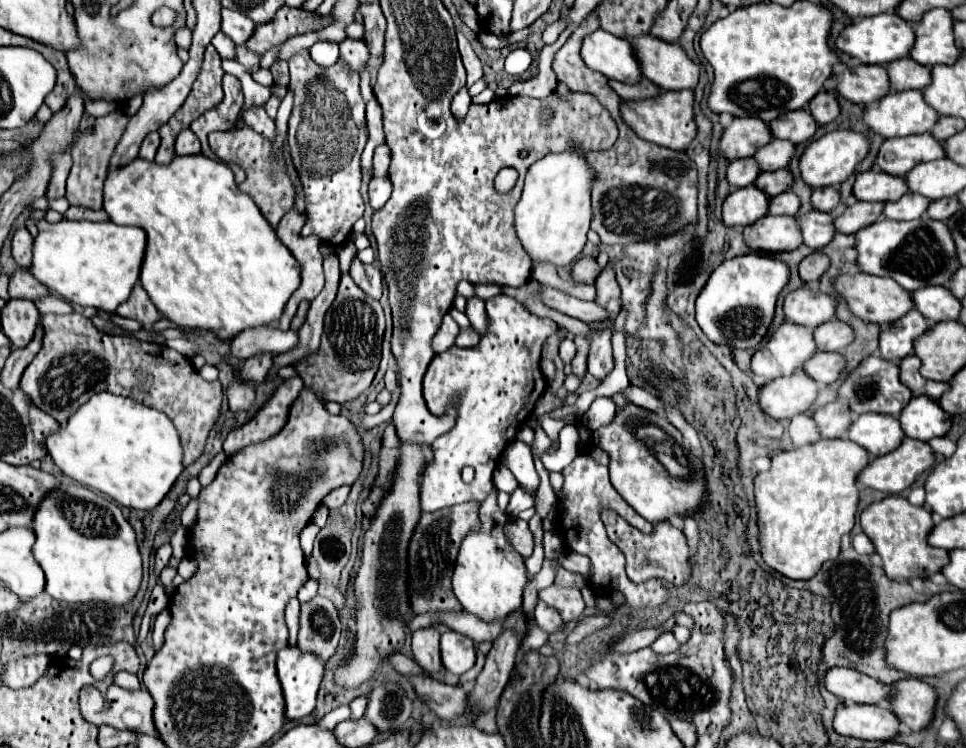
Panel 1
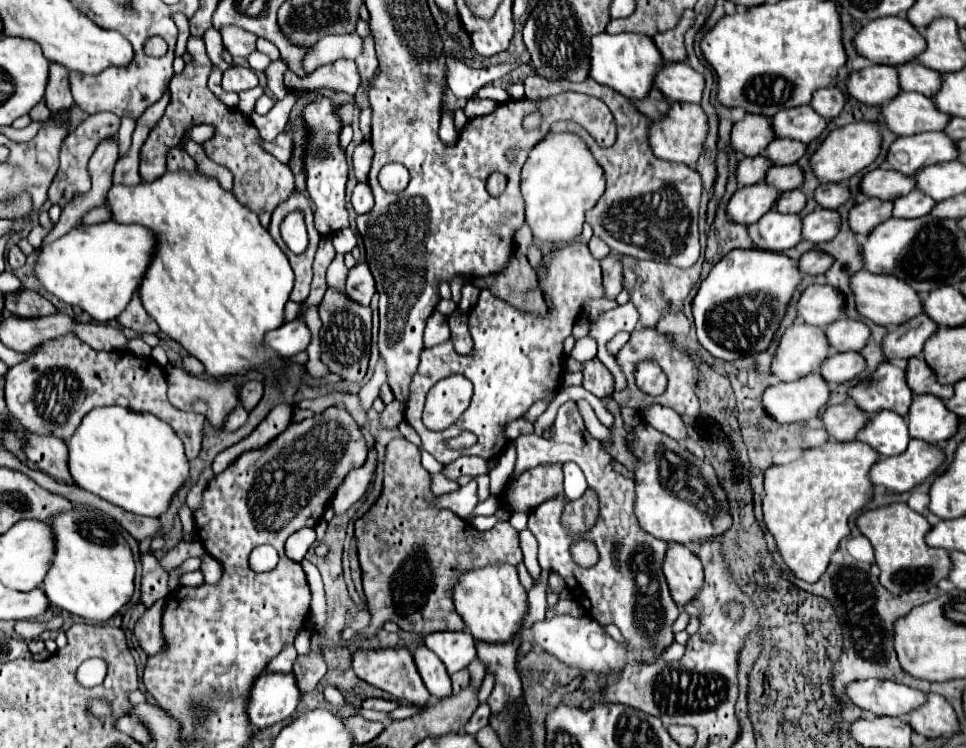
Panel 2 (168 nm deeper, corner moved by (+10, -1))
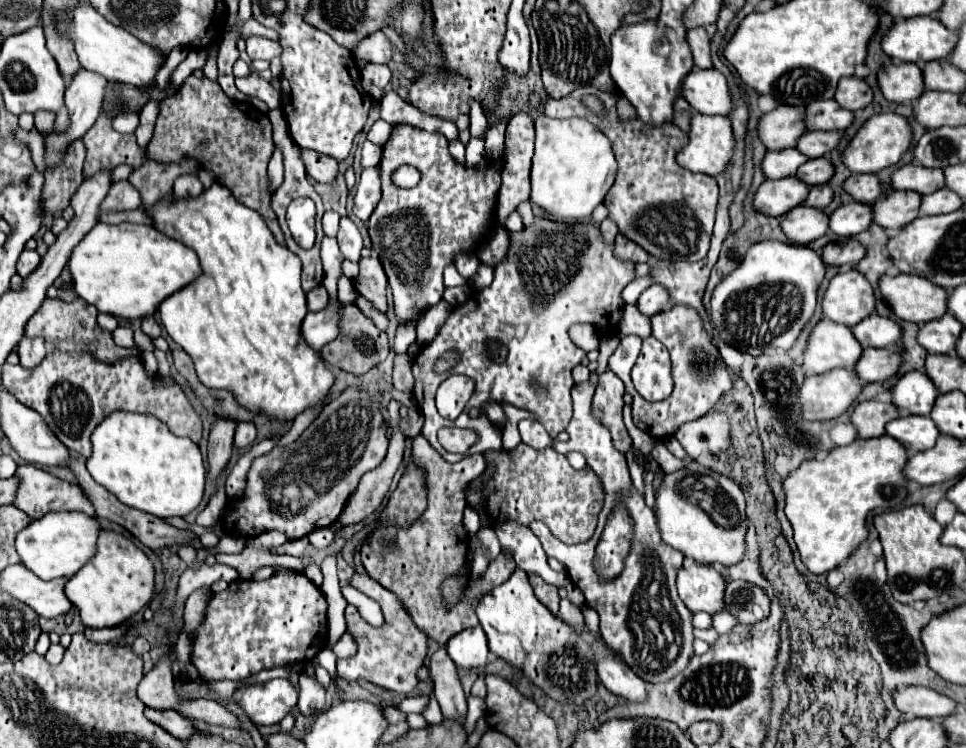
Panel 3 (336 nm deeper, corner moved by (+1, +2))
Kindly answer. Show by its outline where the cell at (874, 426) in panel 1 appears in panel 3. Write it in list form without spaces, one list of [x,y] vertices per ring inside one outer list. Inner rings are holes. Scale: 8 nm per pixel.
[[[900,416],[886,424],[886,434],[896,438],[908,452],[908,456],[932,448],[938,438],[938,428],[928,416]]]

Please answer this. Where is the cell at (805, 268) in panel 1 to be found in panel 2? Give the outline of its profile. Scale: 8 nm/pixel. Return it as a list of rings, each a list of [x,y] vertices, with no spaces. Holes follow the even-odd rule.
[[[811,249],[799,259],[799,269],[809,275],[821,275],[833,265],[833,261],[835,261],[833,255],[819,249]]]

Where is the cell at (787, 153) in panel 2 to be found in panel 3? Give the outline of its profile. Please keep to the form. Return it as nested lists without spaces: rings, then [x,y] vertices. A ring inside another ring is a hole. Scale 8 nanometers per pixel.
[[[804,132],[796,142],[796,150],[806,154],[808,158],[820,158],[830,152],[842,136],[844,132]]]

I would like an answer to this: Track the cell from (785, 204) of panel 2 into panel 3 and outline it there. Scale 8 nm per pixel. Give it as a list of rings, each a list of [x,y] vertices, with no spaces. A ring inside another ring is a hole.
[[[820,184],[820,186],[810,186],[810,192],[806,196],[806,200],[802,202],[802,206],[812,206],[812,208],[824,208],[828,206],[832,200],[832,188],[828,184]]]

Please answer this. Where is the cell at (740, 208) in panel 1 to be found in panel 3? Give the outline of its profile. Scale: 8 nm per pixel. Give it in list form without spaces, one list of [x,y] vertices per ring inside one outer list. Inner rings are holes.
[[[794,176],[780,178],[780,180],[766,180],[760,184],[752,198],[754,210],[762,210],[762,214],[780,216],[800,206],[808,194],[808,186]]]

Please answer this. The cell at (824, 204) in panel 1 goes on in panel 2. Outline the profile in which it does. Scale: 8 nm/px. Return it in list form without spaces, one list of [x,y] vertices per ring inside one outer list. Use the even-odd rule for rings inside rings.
[[[821,183],[815,191],[815,199],[825,209],[837,209],[843,203],[847,203],[851,197],[851,191],[845,183]]]

